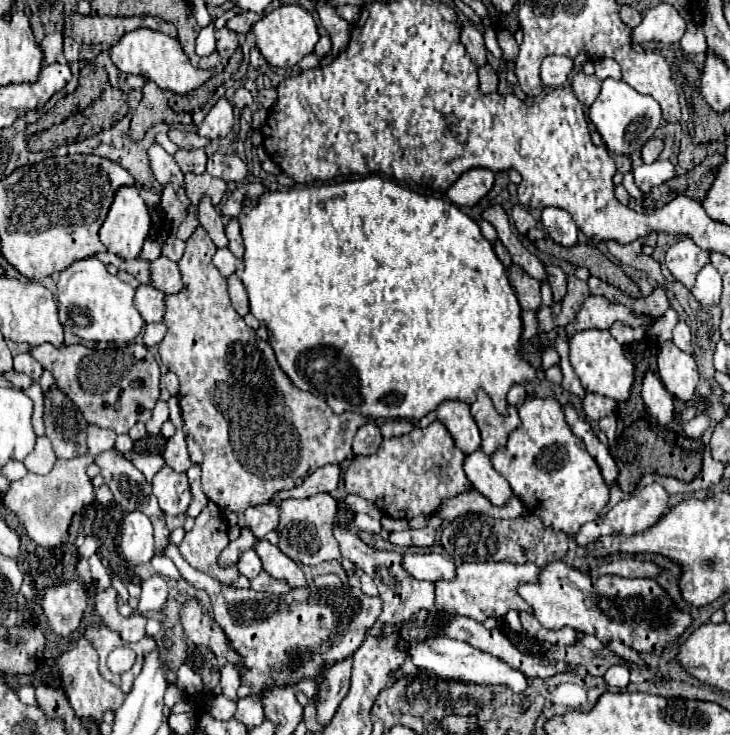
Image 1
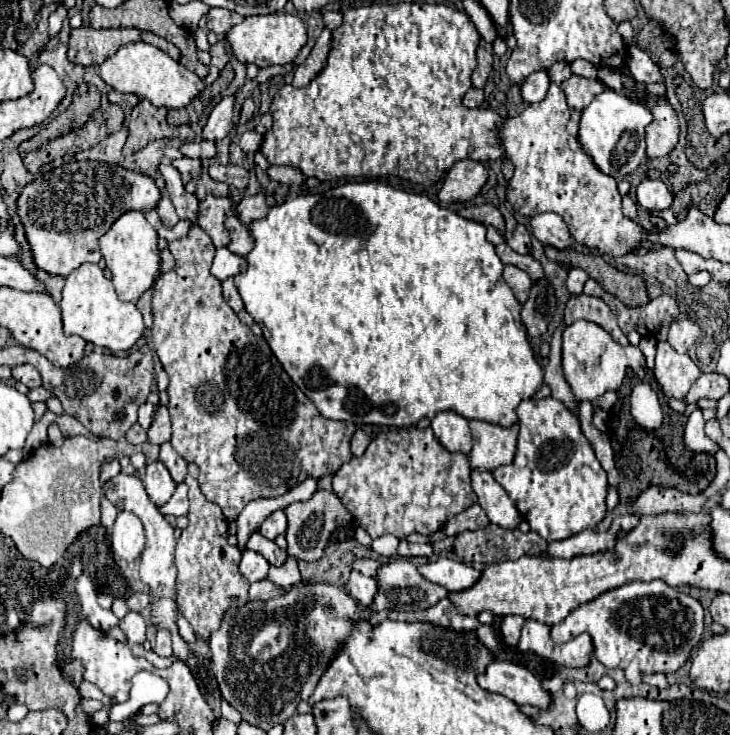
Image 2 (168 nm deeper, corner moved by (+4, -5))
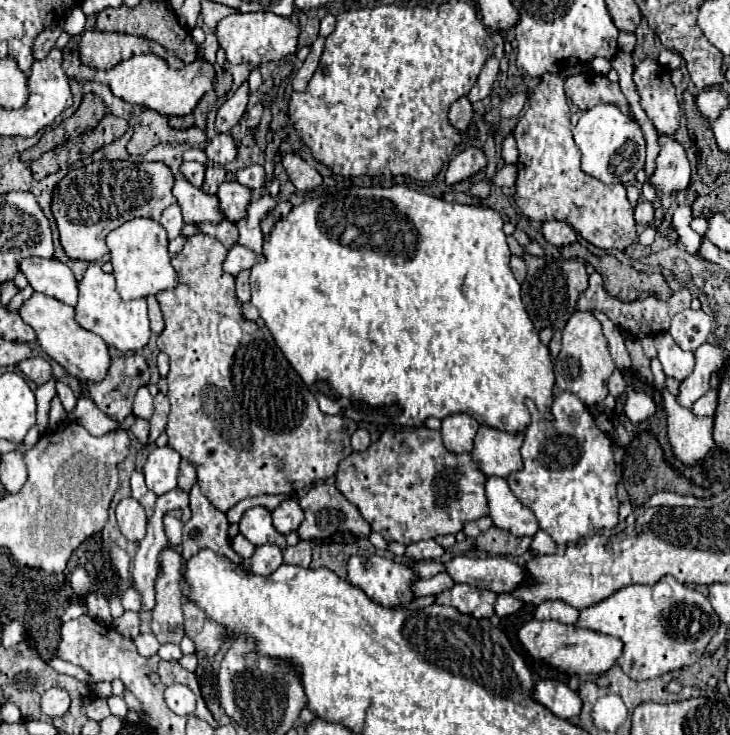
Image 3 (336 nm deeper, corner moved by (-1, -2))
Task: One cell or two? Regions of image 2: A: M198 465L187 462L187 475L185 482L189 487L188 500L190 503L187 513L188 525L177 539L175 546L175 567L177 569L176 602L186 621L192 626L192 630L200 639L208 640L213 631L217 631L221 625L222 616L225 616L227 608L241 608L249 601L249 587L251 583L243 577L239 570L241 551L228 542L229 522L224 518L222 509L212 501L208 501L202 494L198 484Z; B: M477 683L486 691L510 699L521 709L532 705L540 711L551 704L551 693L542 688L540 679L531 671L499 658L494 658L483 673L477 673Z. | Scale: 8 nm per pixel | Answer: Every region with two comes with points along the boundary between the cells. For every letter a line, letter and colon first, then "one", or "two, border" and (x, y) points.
A: one
B: one

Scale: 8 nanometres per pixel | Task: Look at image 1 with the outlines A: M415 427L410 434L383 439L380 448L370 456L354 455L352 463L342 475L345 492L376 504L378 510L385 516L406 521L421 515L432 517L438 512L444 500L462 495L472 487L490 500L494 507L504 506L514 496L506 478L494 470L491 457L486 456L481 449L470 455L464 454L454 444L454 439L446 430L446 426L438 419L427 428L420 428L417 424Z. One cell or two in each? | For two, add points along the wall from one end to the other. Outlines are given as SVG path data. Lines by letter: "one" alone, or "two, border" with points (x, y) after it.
A: two, border (466, 454), (462, 467), (465, 476), (472, 486)

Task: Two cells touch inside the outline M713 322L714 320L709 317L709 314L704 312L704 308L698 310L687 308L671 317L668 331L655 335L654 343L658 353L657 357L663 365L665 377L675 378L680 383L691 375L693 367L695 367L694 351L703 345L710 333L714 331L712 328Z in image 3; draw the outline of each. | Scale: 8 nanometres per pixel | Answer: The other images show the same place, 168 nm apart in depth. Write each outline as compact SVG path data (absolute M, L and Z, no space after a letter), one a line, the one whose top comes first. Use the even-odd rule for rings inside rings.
M687 308L671 317L668 332L681 349L695 351L714 331L713 322L709 314L704 312L704 308Z
M668 331L655 335L654 343L665 377L675 378L680 383L691 375L695 367L694 351L681 349Z

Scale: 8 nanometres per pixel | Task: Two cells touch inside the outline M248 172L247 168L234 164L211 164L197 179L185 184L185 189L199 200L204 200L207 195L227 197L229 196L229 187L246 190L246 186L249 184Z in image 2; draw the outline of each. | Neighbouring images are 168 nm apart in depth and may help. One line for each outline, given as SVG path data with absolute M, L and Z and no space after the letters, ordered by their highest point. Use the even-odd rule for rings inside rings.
M211 164L204 169L208 176L214 181L225 183L229 187L235 187L239 190L246 190L249 182L249 171L247 168L238 165L218 165Z
M205 171L197 179L185 184L185 189L187 189L187 192L195 195L199 200L204 200L207 195L217 197L229 196L229 186L225 185L225 183L214 181Z

